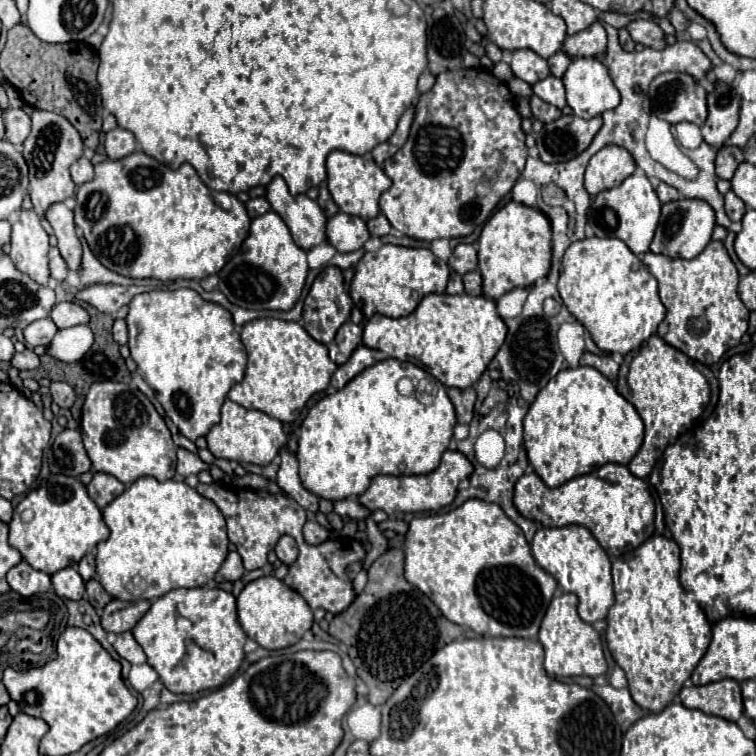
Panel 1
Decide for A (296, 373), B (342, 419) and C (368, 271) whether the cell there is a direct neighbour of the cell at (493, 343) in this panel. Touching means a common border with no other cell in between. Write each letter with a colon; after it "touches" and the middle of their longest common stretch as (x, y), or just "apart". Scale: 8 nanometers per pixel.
A: touches (331, 376)
B: touches (396, 359)
C: touches (409, 313)

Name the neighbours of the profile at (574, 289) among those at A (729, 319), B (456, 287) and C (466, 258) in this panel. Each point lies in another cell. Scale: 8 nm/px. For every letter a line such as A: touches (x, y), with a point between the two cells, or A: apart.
A: touches (658, 291)
B: apart
C: apart

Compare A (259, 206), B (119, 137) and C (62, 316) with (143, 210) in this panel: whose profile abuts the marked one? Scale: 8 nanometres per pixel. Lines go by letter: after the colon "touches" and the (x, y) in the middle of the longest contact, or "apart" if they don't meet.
A: touches (247, 211)
B: touches (122, 157)
C: apart

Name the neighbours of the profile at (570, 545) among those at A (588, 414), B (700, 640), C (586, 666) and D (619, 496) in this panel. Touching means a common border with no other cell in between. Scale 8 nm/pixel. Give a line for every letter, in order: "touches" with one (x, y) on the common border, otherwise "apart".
A: apart
B: touches (613, 590)
C: touches (577, 606)
D: touches (586, 529)

